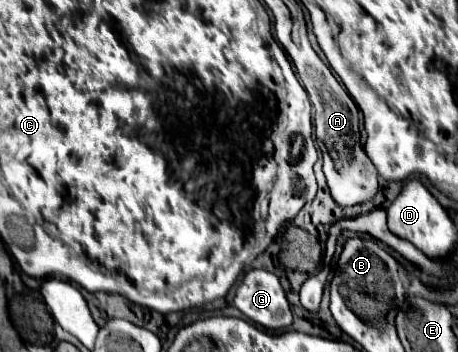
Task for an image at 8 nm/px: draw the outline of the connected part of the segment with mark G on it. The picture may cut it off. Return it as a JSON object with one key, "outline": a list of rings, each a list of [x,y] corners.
{"outline":[[[250,269],[236,289],[234,305],[246,319],[264,329],[286,329],[292,325],[292,311],[280,279],[266,269]]]}

